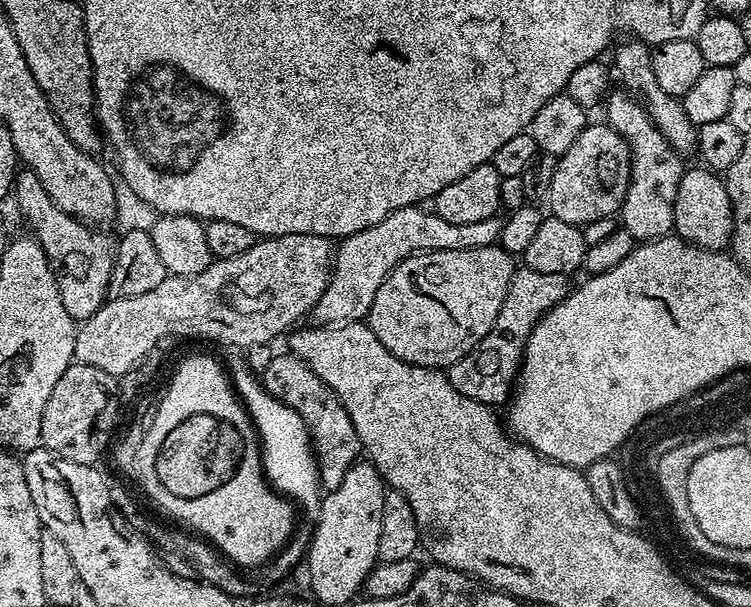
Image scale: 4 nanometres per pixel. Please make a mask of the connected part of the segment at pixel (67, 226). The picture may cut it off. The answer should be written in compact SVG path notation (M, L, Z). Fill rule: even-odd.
M24 170L17 175L14 185L14 200L15 196L16 204L20 207L25 222L28 223L29 229L27 228L27 231L40 243L40 248L50 262L52 279L58 282L58 290L62 298L62 306L66 306L66 314L70 314L70 318L77 322L90 318L103 306L105 300L109 299L108 287L110 286L112 268L115 266L117 241L111 240L104 233L104 230L93 230L81 220L76 220L70 214L62 211L52 201L50 194L46 194L42 182L33 172Z

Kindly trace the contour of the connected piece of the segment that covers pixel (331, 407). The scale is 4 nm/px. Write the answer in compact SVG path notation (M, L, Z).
M291 354L273 355L270 366L266 366L262 374L262 383L274 399L296 411L308 428L321 489L325 493L338 490L346 470L350 470L350 466L361 459L362 449L354 422L350 420L350 414L346 414L334 390L330 390L330 386L326 386L326 382L322 382L322 378L318 378L314 370L302 362L302 358Z

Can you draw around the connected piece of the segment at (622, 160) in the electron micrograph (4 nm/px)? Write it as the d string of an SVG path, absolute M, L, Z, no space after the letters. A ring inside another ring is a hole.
M589 123L582 134L578 134L574 146L557 159L546 208L551 215L562 218L562 222L577 226L598 222L598 218L603 216L615 217L624 205L632 177L632 155L622 136L607 123L599 123Z

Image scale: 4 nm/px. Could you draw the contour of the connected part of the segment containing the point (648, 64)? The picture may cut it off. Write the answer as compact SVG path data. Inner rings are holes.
M624 38L624 41L616 48L616 68L614 64L614 76L620 79L619 87L634 97L646 110L646 114L658 126L660 133L670 142L672 149L681 154L696 152L697 125L686 118L686 110L683 103L677 97L668 96L662 86L658 86L658 78L654 78L652 69L653 49L646 43L635 38Z

